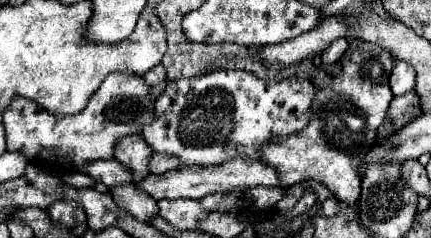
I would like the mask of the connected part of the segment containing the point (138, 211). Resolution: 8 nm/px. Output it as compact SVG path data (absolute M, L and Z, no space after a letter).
M132 183L112 187L110 193L112 193L114 201L118 203L118 207L122 207L130 215L134 215L138 221L150 221L158 215L158 201L152 199L150 195L146 195L144 191L140 191Z

